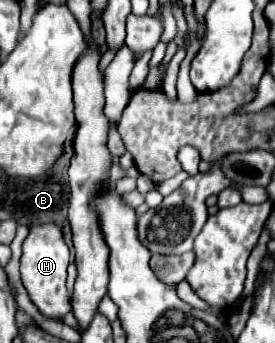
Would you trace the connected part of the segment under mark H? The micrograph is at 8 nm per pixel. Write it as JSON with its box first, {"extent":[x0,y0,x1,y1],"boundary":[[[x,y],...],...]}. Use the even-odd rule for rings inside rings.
{"extent":[21,224,71,320],"boundary":[[[41,224],[33,226],[27,240],[23,242],[23,256],[21,256],[21,282],[31,298],[31,302],[37,306],[37,310],[45,318],[59,320],[65,314],[71,312],[69,292],[65,288],[67,278],[67,264],[69,264],[69,248],[63,242],[61,228],[55,224]]]}

